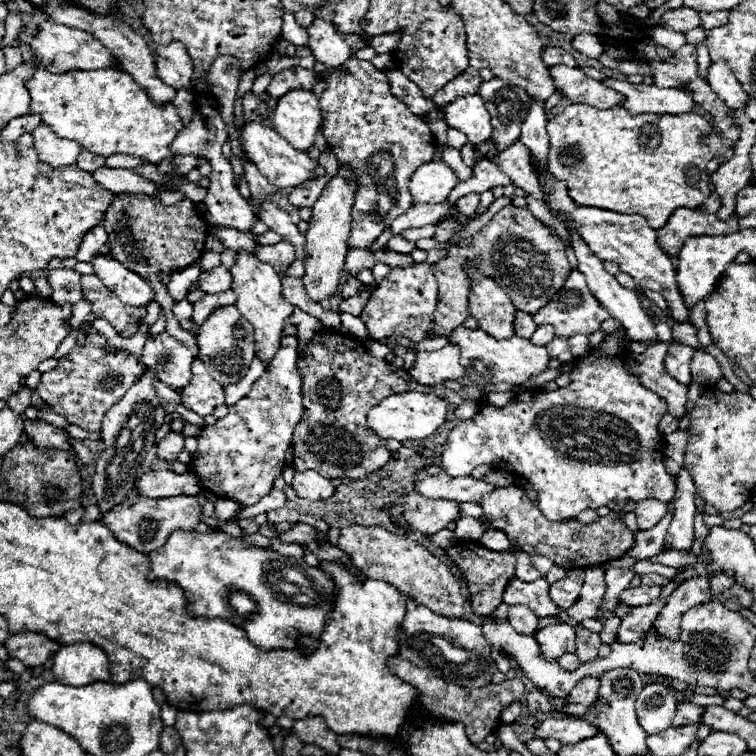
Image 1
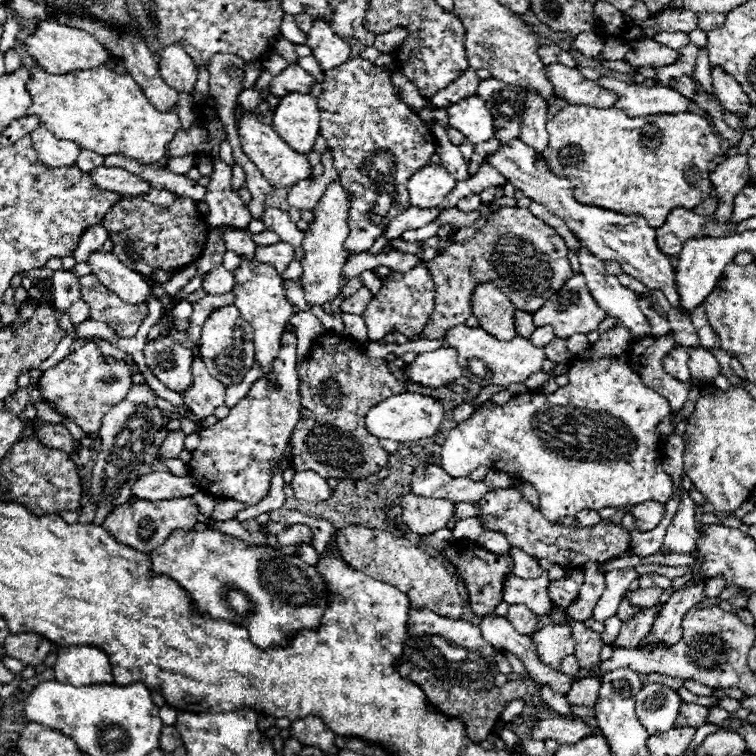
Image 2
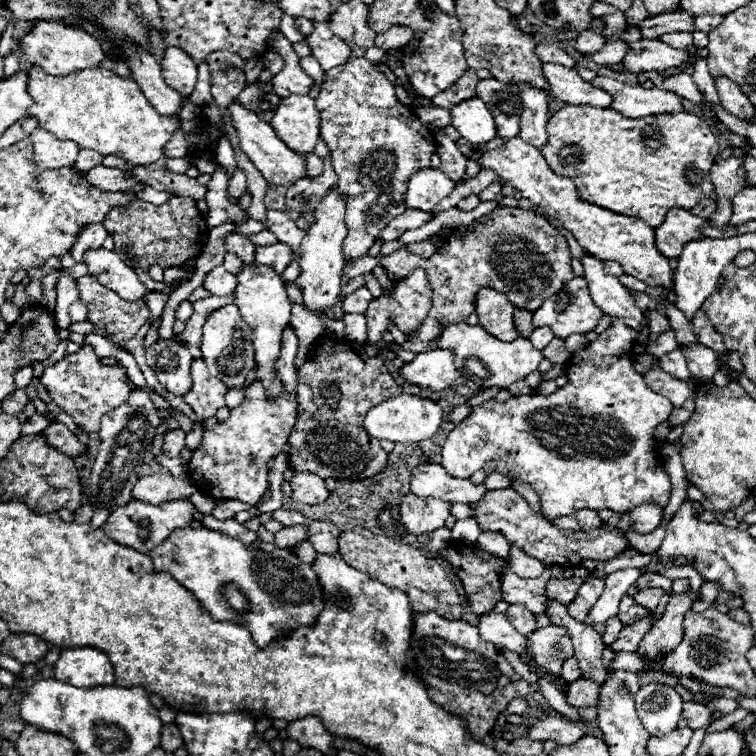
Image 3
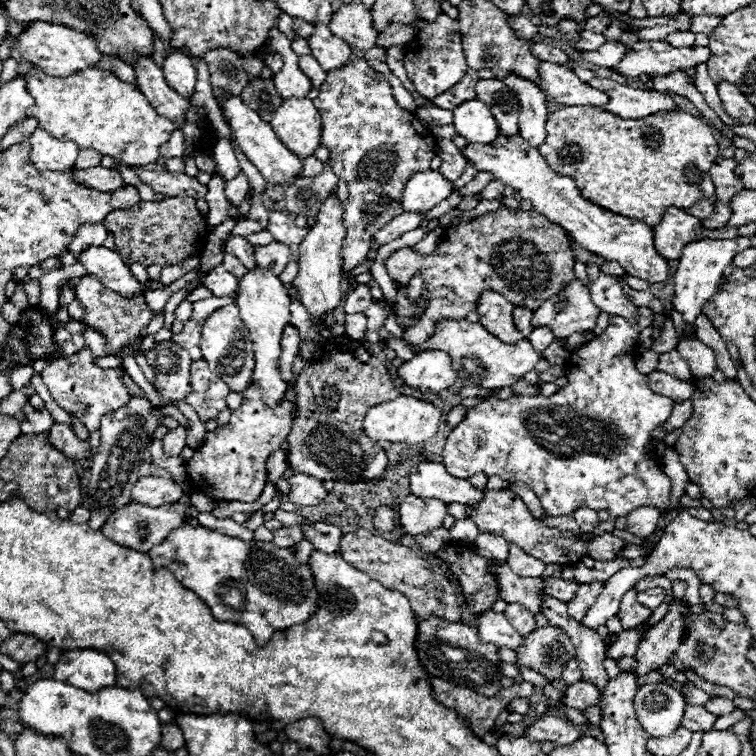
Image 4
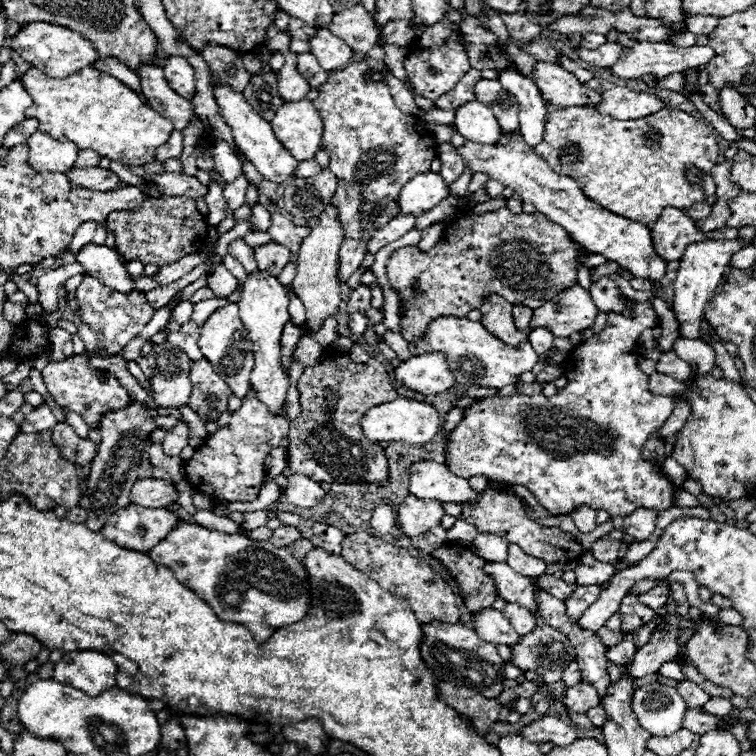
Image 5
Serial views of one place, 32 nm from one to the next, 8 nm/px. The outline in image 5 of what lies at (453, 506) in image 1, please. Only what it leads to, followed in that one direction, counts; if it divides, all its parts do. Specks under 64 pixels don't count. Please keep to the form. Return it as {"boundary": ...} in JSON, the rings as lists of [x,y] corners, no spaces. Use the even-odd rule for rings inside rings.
{"boundary":[[[410,494],[398,508],[398,526],[404,536],[412,538],[438,526],[442,516],[444,510],[438,500],[418,500]]]}

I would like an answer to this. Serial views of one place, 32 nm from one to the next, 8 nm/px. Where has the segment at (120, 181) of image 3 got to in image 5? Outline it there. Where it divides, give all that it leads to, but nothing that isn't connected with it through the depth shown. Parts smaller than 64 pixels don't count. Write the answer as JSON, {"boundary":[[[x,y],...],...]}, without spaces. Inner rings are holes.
{"boundary":[[[94,166],[94,168],[72,168],[66,174],[68,174],[70,184],[74,188],[108,192],[108,190],[114,190],[118,186],[118,176],[114,172],[102,170],[98,166]]]}

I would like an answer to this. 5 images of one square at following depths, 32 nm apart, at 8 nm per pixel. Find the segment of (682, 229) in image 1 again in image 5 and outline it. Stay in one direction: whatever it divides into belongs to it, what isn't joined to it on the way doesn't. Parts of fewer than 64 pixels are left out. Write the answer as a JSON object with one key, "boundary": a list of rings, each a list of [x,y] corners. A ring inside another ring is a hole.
{"boundary":[[[664,208],[660,218],[654,224],[648,224],[652,234],[652,244],[658,256],[666,258],[666,262],[680,260],[686,246],[702,240],[728,240],[738,238],[736,228],[722,228],[714,232],[700,232],[696,222],[682,214],[678,208]]]}

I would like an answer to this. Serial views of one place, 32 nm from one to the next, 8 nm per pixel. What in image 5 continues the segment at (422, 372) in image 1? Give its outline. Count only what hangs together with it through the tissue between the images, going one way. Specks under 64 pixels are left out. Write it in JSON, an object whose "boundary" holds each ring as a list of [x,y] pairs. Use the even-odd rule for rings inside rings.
{"boundary":[[[438,352],[412,356],[410,360],[404,360],[400,366],[396,366],[394,376],[408,390],[418,392],[422,396],[442,394],[454,386],[454,376],[448,370],[446,356]]]}

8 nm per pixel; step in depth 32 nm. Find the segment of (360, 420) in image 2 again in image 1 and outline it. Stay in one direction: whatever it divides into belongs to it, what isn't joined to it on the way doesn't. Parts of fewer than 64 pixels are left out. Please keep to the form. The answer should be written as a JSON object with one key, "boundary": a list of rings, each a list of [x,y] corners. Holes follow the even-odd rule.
{"boundary":[[[324,328],[310,340],[310,344],[304,350],[304,356],[298,360],[298,372],[302,378],[304,412],[292,436],[292,468],[296,472],[316,470],[316,472],[322,472],[322,476],[356,478],[356,480],[366,478],[370,472],[382,468],[390,458],[390,450],[386,450],[382,446],[382,438],[376,436],[366,426],[366,416],[384,398],[406,392],[408,390],[406,380],[398,378],[390,370],[386,360],[368,356],[364,346],[356,338],[336,330],[328,330],[328,328]]]}

